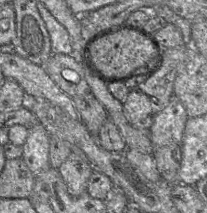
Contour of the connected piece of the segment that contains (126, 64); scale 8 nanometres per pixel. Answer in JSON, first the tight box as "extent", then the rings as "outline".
{"extent":[90,28,159,78],"outline":[[[119,28],[95,40],[90,46],[94,66],[105,76],[123,78],[154,60],[159,49],[139,31]]]}

